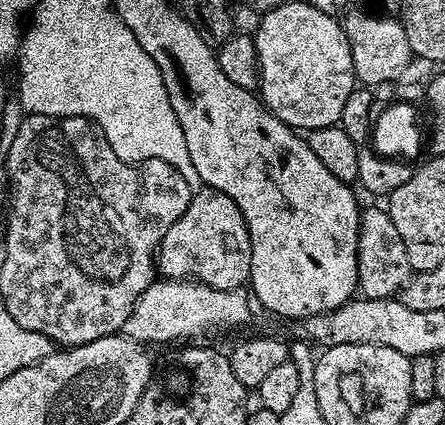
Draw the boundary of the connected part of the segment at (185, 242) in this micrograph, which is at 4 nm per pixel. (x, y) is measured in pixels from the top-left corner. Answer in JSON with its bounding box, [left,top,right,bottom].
[158,189,252,289]

